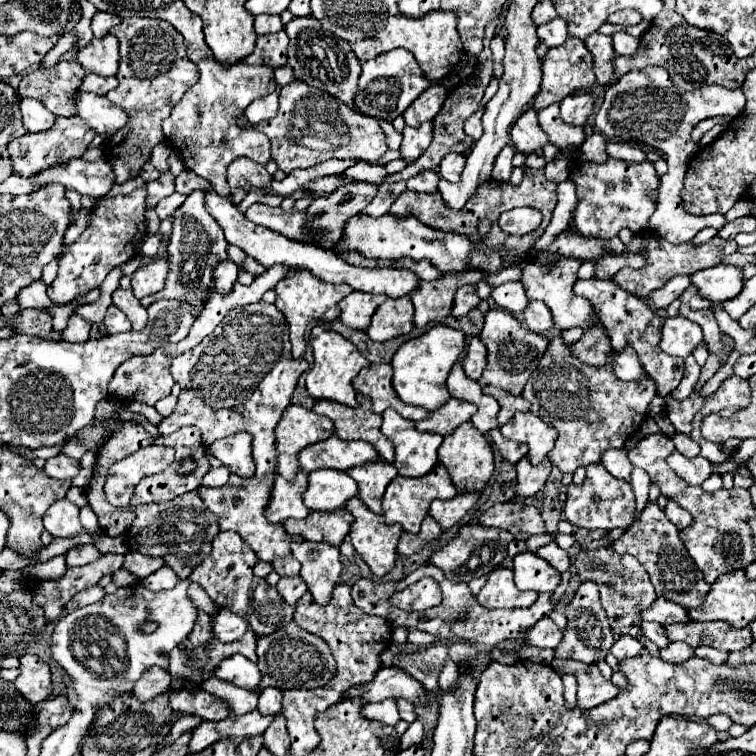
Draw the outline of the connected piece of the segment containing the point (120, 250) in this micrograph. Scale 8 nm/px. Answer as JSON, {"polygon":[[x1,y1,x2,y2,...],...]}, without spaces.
{"polygon":[[143,186,125,196,119,194,113,198,99,200,91,208,91,222,89,222,87,230,71,246,65,248,63,256,59,258,59,274,57,274,55,282,47,288,47,294,53,300,53,304,57,304,57,306,69,304,75,298,85,296,89,290,99,288,101,282,105,280,105,276,113,268,125,264,127,260,131,260,133,256,139,254,141,242,147,236,145,198,147,198,147,190]]}

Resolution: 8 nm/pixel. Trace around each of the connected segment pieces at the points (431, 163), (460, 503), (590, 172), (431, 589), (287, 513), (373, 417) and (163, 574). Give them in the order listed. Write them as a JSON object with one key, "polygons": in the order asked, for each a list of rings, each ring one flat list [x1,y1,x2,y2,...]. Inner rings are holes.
{"polygons":[[[497,20,495,22,491,22,489,26,487,26,487,30,485,30,485,40,483,40,483,52,479,54,479,68,477,68,477,72,473,74,473,76,469,76,467,80,463,80,453,92,449,92,449,96,447,96,447,100,445,100,445,104,443,104,443,108,441,108,441,112,435,116,435,136,433,136,433,142,431,142,431,146,413,162,413,164,409,164,405,170,401,170,401,172,397,172,397,174,391,174,391,176,387,176,385,178,385,182,387,184,393,184,393,182,399,182,399,180,409,180,411,176,415,176,415,174,419,174,421,170,427,170,427,168,435,168,441,160,443,160,443,156,447,156,449,152,459,152,459,154,467,154,469,150,471,150,471,146,473,146,473,138,469,138,465,132,463,132,463,122,477,110,477,106,479,106,479,102,481,102,481,98,483,98,483,92,485,92,485,88,489,86,489,82,491,82,491,78,493,78,493,58,491,58,491,48,489,48,489,42,491,42,491,38,493,38,493,34,495,34,495,28,497,28]],[[477,492,457,494,453,500,433,500,429,514,441,524,443,530,453,528,479,500]],[[607,158,601,164,583,162,579,168,571,170,569,180,575,182,579,198,575,224,583,236,609,240,623,228,629,228,635,234,649,228,649,218,655,212,653,192,659,188,659,174,651,162,625,162,615,158]],[[421,578,419,582,407,586,403,592,395,592,391,604,401,610,427,610,439,606,441,590,433,578]],[[299,472,295,480,285,480,275,474,271,493,271,506,267,506,267,518,271,522,285,522,289,518,303,520,311,510,303,504,303,490,307,488,307,474]],[[359,394,359,406,349,408,339,402,315,402,313,412,327,416,335,424,335,434,341,440,365,440,375,446,379,456,385,462,393,462,395,448,391,446,391,440,385,438,379,430,381,426,381,416,371,410,371,400,363,394]],[[164,565,159,570,149,574,147,578,141,580,143,586,147,586,149,590,168,590,176,585,176,573,168,566]]]}

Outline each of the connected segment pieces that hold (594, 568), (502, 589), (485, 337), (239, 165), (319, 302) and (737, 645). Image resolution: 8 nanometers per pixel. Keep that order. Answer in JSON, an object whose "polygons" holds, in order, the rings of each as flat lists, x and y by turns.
{"polygons":[[[607,548,579,550,575,556,575,568,583,582,595,582,601,588,601,604,609,616,613,632,619,636,625,634,625,622,643,622,639,614,647,610,647,606,651,606,651,602,657,598,655,588,647,578,647,570,643,570,643,566,627,554,615,554]],[[495,568,483,590,477,594,477,600,483,608,529,608,535,600,535,592,521,592,513,582,513,570,509,568]],[[489,310,485,316,485,326,483,332,479,336,483,340,483,344,487,346,487,370,483,372,483,376,479,378,479,384,493,384,499,386,511,394,521,394,523,386,527,384,527,378,531,376,531,372,535,370,535,366,539,364,539,358,543,358,549,340,545,336,539,336,531,330,527,330,511,312,505,310]],[[237,158,235,162,231,162,227,172,227,182,231,186,231,202,239,206,239,202,245,198,245,194,249,194,251,188,261,188,273,196,275,192,271,190,271,180,273,178,263,164,251,162,247,158]],[[299,270,299,272,291,272,287,274,285,280,281,280,275,288,277,292,277,302,275,306,279,310,283,310,289,330,291,330,291,344,293,344,293,358,301,358,301,342,303,342,303,334,307,330,307,326,313,320,323,320,323,322,333,322,339,318,339,300,345,298,347,294,351,294,351,286,347,284,330,284,327,282,319,282,319,278,315,278,313,274,307,274,307,270]],[[719,620,719,622,691,622,691,624,669,624,665,626,667,638,671,642,687,642,689,646,713,646,719,650,735,652,745,650,751,646,753,636,751,630,745,628,733,628,731,624]]]}

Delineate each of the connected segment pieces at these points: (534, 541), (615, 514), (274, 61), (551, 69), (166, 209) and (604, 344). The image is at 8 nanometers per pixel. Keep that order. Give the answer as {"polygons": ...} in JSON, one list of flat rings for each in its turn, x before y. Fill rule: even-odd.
{"polygons":[[[541,534,541,536,531,536,531,538,527,538,525,540,525,544,527,544,527,550,529,552,537,552,537,548,539,546,543,546,543,544,547,544,547,542,551,542,555,536,551,536,551,534]],[[601,464,587,466,587,478,581,486,571,484,567,490,567,502,565,502,565,520,579,528,587,530,613,530,613,528,627,528,633,524,635,514,635,496,631,490,631,484,613,478],[599,496,601,500,595,502,593,498]],[[285,30,275,32,275,34,267,34,267,36,259,36,253,54,247,56,245,62,281,68,287,64,287,44,289,44,289,38,287,38]],[[569,36,565,40,563,46,559,48,551,48,547,52,547,58,541,64,543,70,543,82,541,82,541,92,535,96,533,108,541,110,547,108,555,102,561,102,565,96,575,94,575,92,585,92,591,90,591,86,595,84,595,74,593,74,593,60,591,60,591,52,585,48,583,40]],[[174,192,172,195,162,199,155,208,161,220,171,215,186,199,186,195]],[[597,324,595,330,587,330,579,342,571,344,571,348,577,358,581,358,583,362,591,366,603,366,605,358,612,350,609,338,607,338,607,330,603,324]]]}

